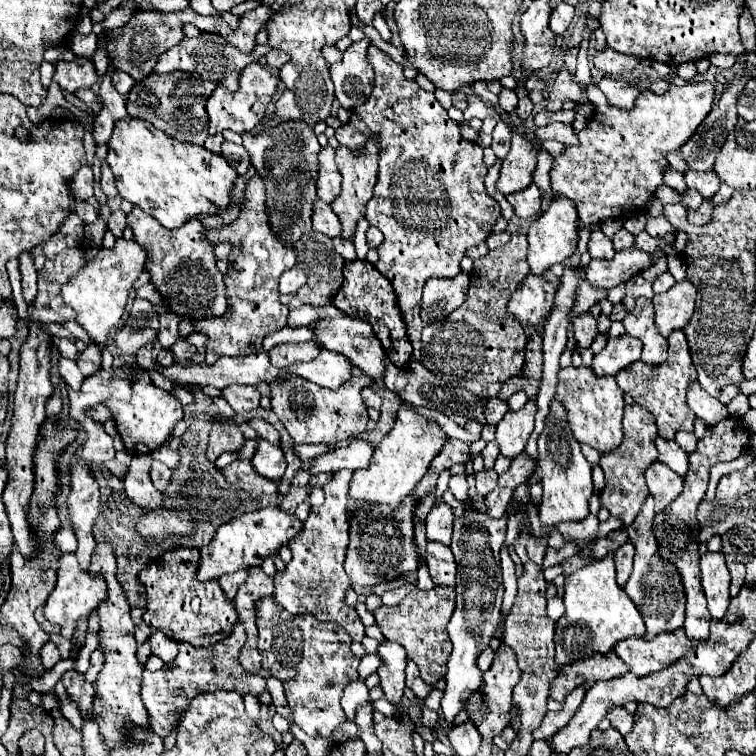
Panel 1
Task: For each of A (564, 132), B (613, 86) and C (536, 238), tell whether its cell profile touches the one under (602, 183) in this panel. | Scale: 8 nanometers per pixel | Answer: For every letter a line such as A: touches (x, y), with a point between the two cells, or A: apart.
A: touches (574, 145)
B: touches (614, 104)
C: touches (575, 206)

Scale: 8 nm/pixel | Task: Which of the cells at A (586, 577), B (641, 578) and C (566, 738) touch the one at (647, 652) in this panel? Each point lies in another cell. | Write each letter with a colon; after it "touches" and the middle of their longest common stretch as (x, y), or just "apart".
A: touches (626, 638)
B: touches (661, 632)
C: touches (651, 673)

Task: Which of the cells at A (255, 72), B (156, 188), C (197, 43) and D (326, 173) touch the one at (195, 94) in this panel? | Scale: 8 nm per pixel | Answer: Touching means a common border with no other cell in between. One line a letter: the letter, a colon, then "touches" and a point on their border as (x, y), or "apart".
A: touches (206, 112)
B: touches (165, 132)
C: touches (187, 72)
D: apart

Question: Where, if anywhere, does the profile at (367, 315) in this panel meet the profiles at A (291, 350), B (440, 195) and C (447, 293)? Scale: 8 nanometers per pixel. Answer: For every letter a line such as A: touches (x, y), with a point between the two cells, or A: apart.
A: apart
B: touches (396, 309)
C: apart

